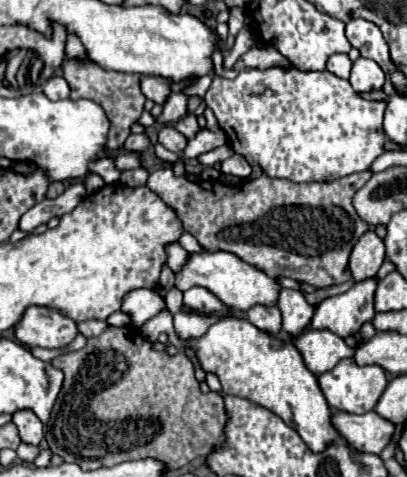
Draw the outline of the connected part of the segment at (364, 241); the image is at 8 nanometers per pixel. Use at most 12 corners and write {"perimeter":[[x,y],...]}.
{"perimeter":[[373,230],[355,244],[349,268],[357,282],[373,278],[385,242]]}

